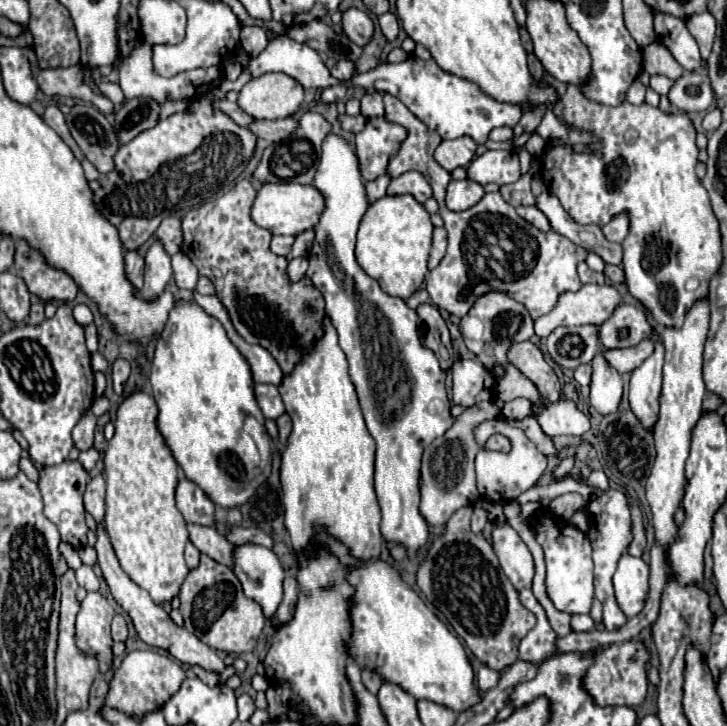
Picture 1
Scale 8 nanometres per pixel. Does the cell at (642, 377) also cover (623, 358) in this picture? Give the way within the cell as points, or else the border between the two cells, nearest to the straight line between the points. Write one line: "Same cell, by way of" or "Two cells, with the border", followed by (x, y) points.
Two cells, with the border (628, 376), (654, 353), (657, 341), (651, 336)

